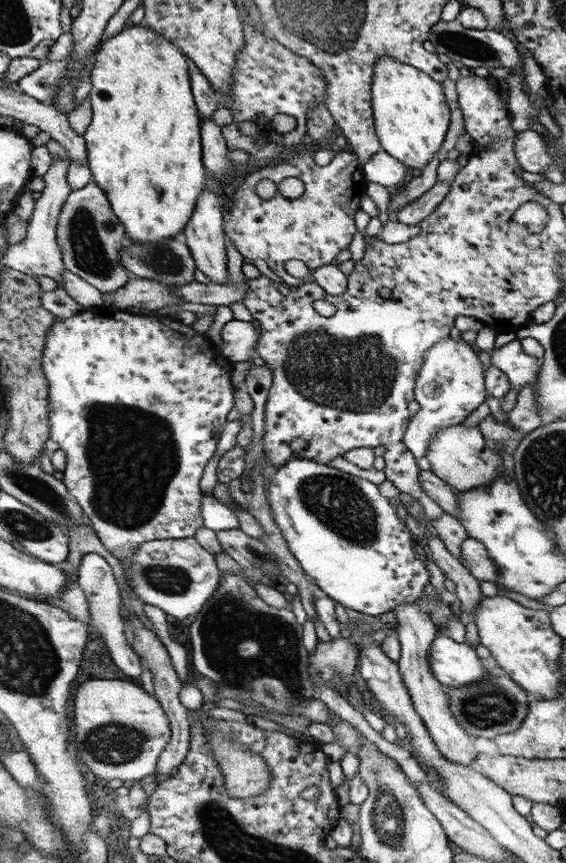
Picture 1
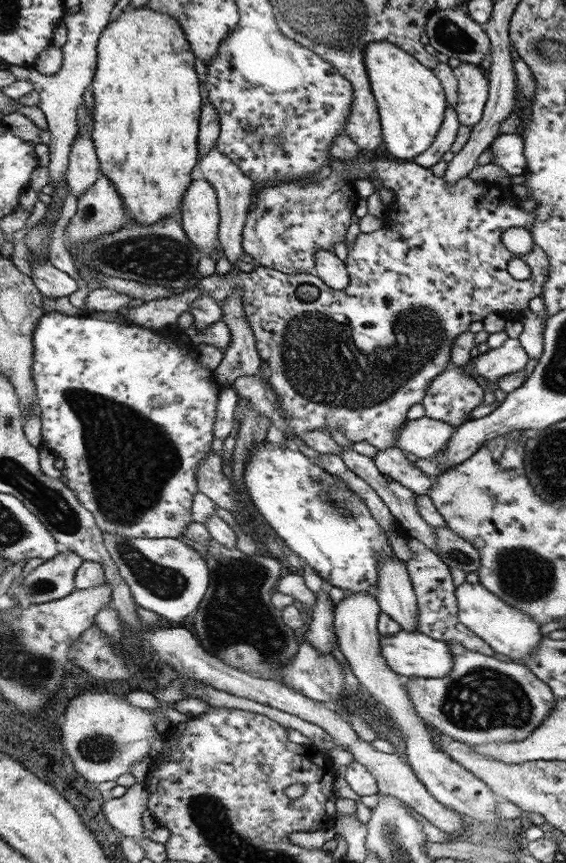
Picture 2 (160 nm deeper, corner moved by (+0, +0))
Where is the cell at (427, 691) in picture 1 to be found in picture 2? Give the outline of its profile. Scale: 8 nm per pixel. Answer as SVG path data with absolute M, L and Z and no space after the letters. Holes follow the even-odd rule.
M398 557L379 562L380 578L375 599L379 607L405 631L417 631L417 598L407 571L407 563Z

